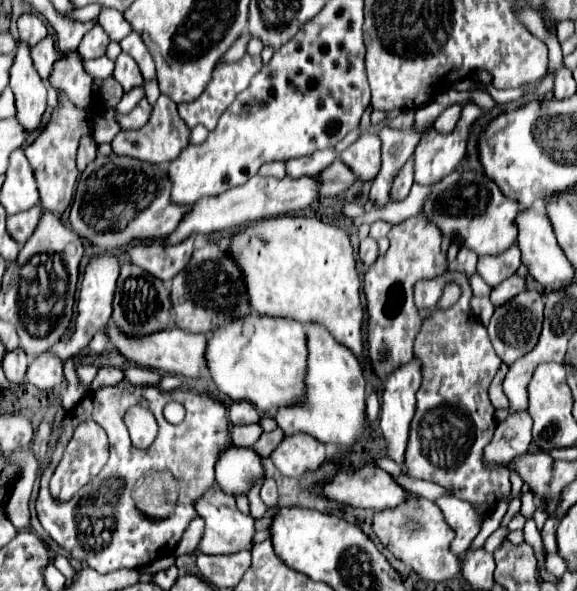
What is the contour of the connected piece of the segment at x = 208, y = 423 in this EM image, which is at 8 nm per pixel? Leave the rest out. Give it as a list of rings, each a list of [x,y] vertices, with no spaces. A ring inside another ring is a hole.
[[[128,381],[96,389],[88,393],[68,413],[64,421],[64,433],[52,454],[52,463],[41,477],[40,495],[36,499],[38,519],[46,533],[52,537],[52,541],[62,545],[62,549],[66,549],[74,559],[86,561],[98,573],[110,573],[122,567],[142,567],[164,557],[166,553],[168,555],[174,553],[176,545],[182,539],[184,529],[196,517],[194,501],[200,499],[208,489],[212,489],[212,485],[216,485],[214,465],[228,447],[232,447],[232,437],[226,407],[204,393],[192,393],[182,389],[164,393],[154,385],[130,385]],[[168,401],[178,401],[184,405],[186,417],[180,425],[170,425],[164,419],[162,407]],[[132,405],[142,405],[150,409],[160,425],[158,439],[146,451],[136,449],[130,443],[130,435],[124,425],[124,413]],[[80,419],[92,419],[106,431],[110,439],[110,459],[106,467],[100,471],[100,475],[94,477],[86,487],[82,487],[80,493],[76,493],[68,503],[58,503],[50,495],[50,479],[69,442],[67,438],[72,435]],[[162,469],[168,469],[176,477],[178,501],[168,517],[154,519],[144,515],[136,507],[132,493],[136,489],[136,481],[142,475]]]

